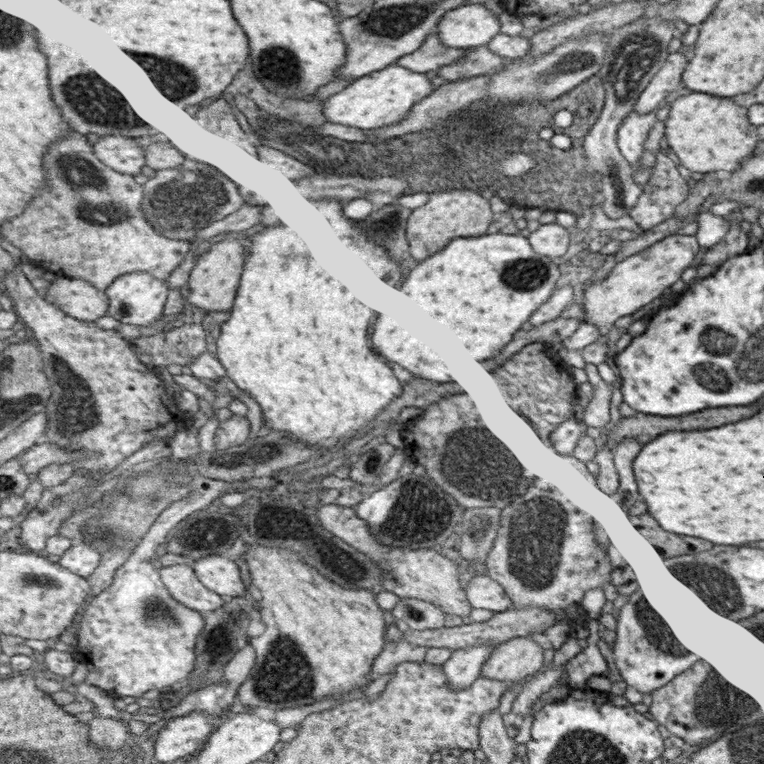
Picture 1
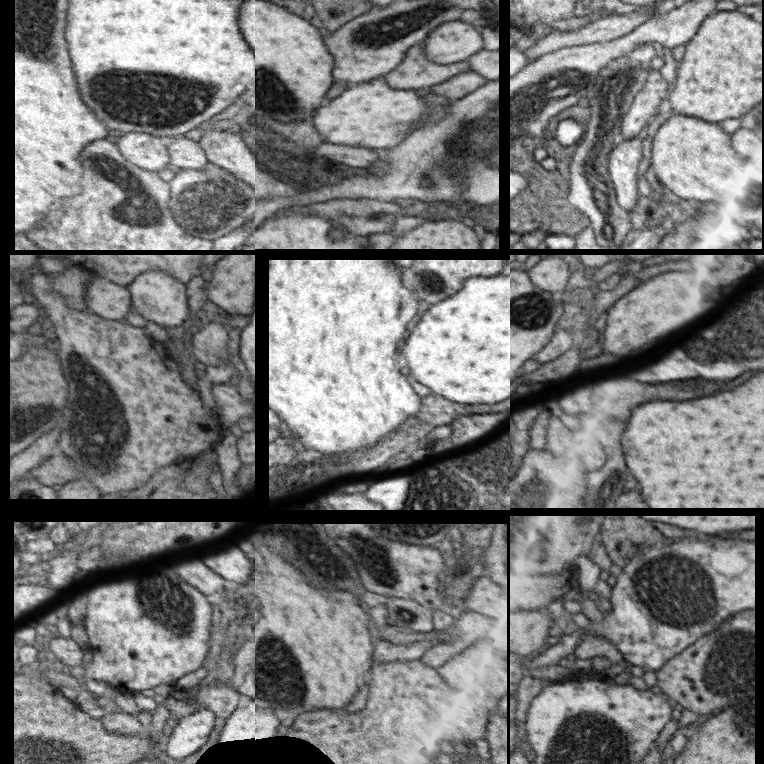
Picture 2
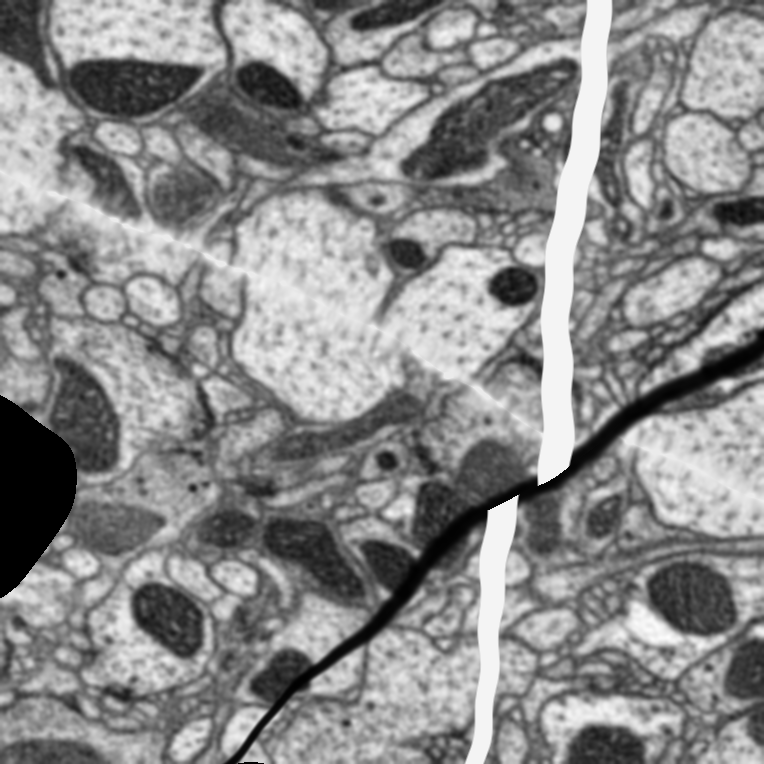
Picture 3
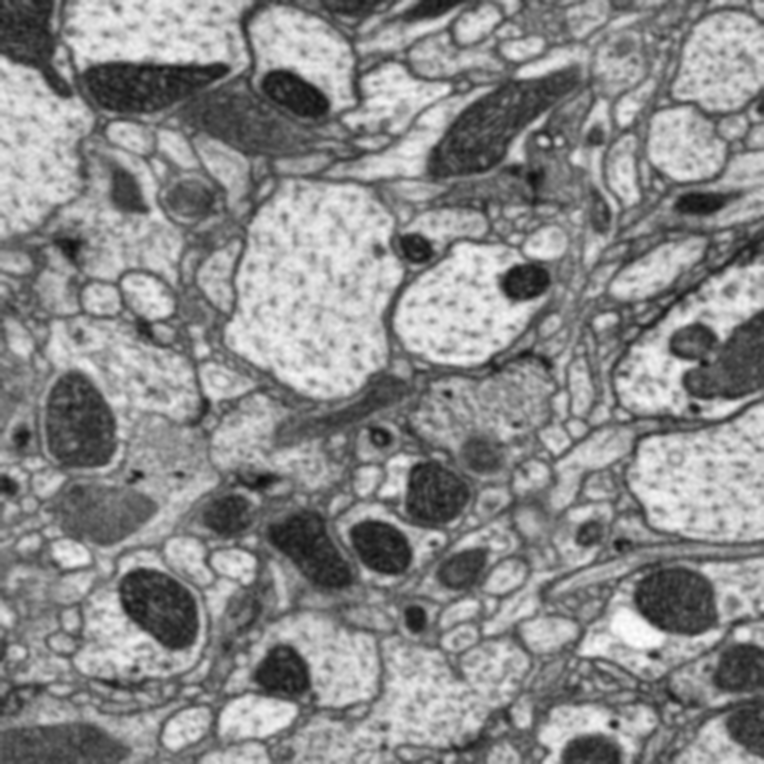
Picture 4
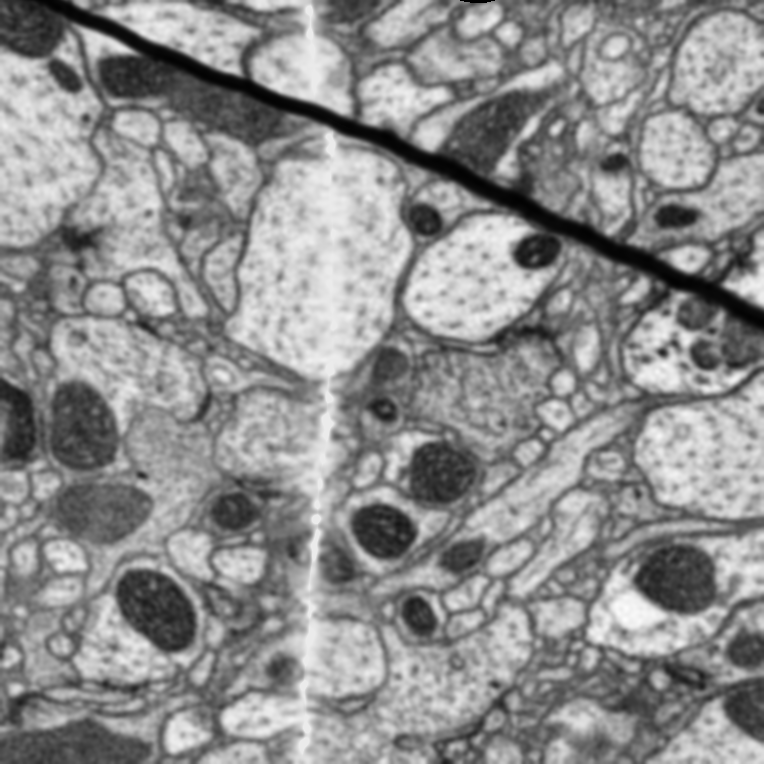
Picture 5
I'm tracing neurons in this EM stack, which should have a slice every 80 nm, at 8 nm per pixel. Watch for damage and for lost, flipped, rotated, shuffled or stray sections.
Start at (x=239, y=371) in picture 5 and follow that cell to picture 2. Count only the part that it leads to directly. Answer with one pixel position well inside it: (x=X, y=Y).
(x=230, y=401)

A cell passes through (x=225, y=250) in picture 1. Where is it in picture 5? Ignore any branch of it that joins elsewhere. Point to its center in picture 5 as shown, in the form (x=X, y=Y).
(x=220, y=272)

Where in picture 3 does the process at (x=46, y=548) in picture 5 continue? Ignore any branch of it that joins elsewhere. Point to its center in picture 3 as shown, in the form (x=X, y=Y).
(x=84, y=564)

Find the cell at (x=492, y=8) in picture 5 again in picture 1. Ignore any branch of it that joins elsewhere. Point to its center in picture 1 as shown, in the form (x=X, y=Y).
(x=472, y=26)

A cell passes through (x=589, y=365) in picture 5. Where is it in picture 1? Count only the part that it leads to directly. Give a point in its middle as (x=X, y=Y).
(x=596, y=414)

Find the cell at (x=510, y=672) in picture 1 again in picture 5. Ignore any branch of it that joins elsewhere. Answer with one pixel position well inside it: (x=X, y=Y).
(x=554, y=619)

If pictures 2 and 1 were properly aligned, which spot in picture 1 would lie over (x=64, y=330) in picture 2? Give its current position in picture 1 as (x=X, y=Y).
(x=42, y=335)

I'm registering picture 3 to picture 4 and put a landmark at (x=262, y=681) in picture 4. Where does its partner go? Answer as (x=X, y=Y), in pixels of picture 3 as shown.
(x=265, y=691)

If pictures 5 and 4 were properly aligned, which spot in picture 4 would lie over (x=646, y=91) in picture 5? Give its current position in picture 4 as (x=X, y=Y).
(x=650, y=89)

